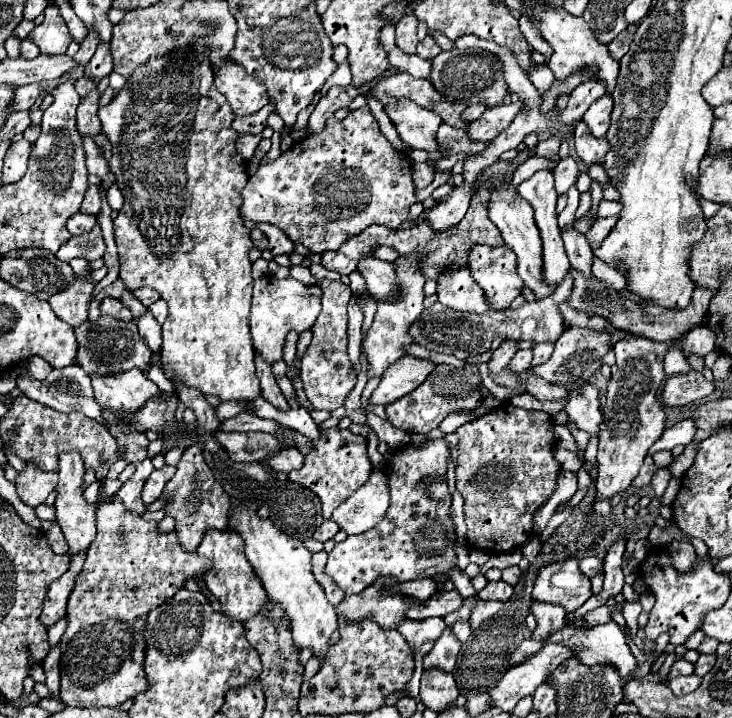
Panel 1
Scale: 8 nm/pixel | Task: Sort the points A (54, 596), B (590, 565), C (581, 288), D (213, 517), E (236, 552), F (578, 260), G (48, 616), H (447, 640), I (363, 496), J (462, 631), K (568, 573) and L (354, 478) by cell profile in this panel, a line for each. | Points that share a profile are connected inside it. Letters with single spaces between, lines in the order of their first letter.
A G
B
C
D
E
F
H
I
J
K
L

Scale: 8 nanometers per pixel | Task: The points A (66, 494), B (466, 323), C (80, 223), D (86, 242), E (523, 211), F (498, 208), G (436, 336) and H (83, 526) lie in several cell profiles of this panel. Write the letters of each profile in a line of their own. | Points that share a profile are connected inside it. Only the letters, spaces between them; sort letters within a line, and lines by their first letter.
A H
B G
C
D
E F

